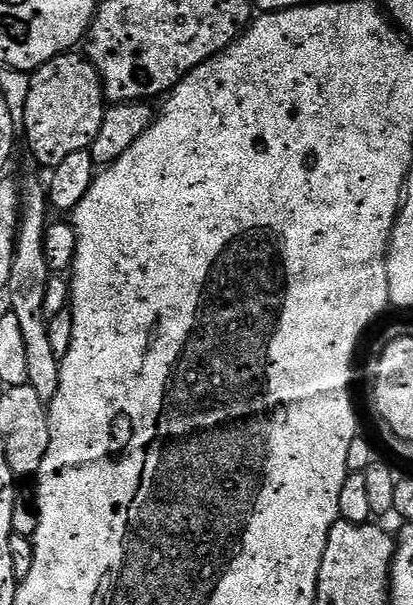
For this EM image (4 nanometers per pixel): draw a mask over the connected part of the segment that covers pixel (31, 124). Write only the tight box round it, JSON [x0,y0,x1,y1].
[22,51,106,171]

